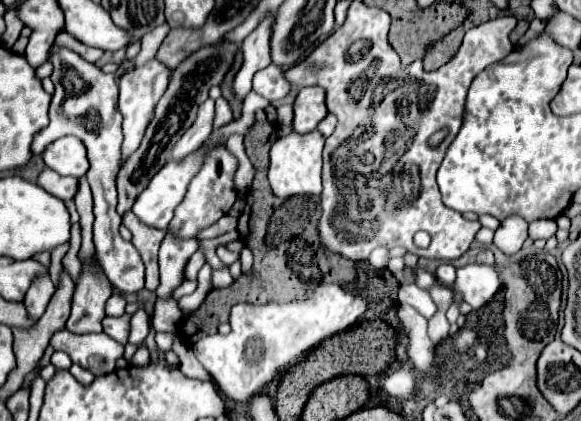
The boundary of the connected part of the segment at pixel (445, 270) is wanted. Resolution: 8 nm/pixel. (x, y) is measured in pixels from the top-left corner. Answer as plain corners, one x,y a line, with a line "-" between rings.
441,264
435,270
435,276
443,286
451,286
451,282
455,280
455,266
453,264

